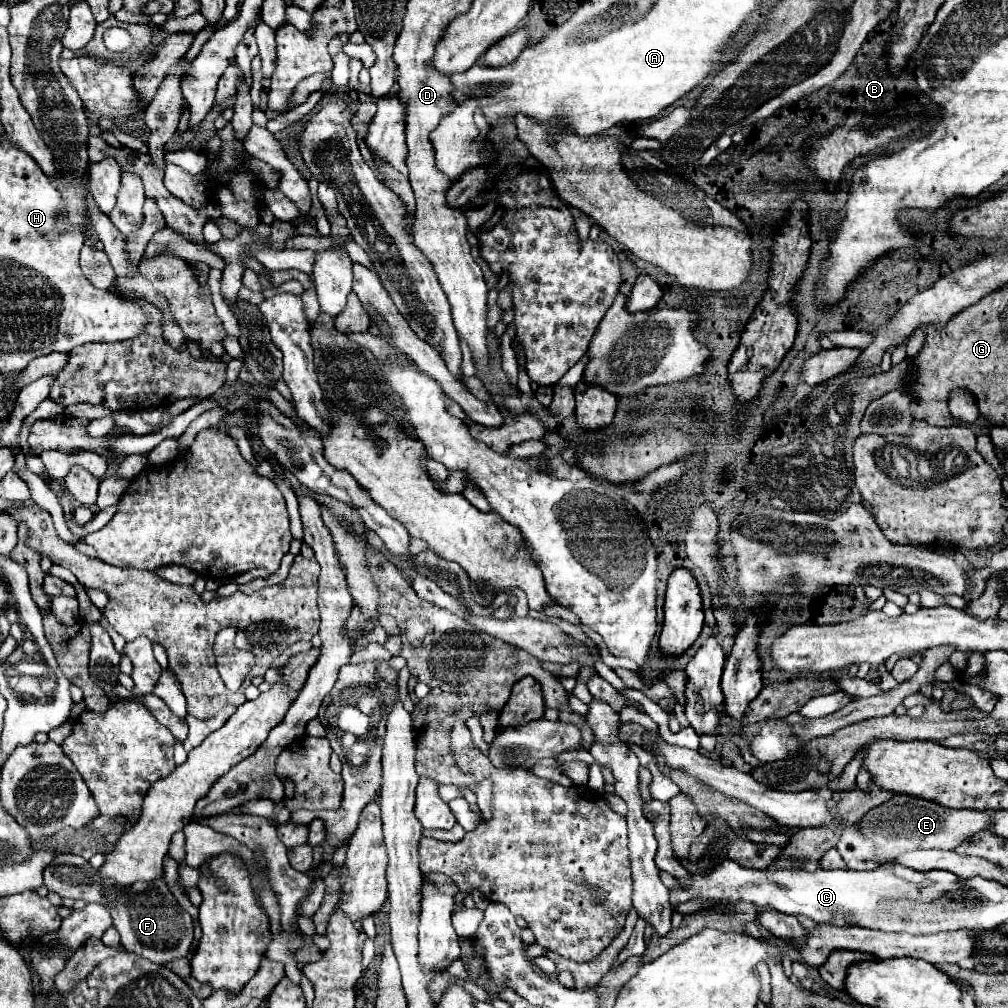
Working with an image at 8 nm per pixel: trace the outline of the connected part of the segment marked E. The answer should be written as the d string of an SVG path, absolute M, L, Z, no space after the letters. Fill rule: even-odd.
M893 796L863 816L861 832L865 832L865 836L873 836L873 842L877 844L877 856L881 856L881 860L889 860L889 856L899 856L905 850L917 848L955 850L969 836L987 830L991 824L993 810L947 808L937 802L913 796Z

